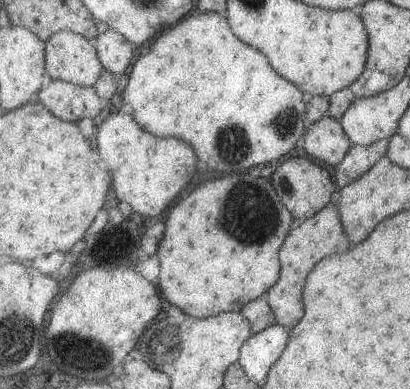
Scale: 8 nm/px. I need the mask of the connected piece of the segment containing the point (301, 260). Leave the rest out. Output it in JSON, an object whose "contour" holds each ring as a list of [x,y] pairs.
{"contour":[[[328,203],[317,215],[290,231],[281,248],[281,279],[266,294],[278,323],[290,331],[300,323],[305,316],[305,286],[309,274],[322,259],[348,252],[348,246],[354,245],[344,228],[338,204]]]}

